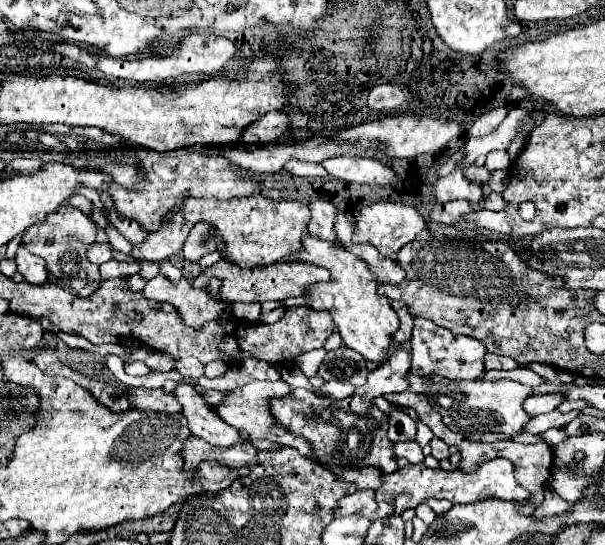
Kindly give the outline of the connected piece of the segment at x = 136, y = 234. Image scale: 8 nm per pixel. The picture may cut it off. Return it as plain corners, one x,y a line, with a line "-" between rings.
100,193
100,201
102,201
104,207
106,207
108,221
116,227
116,231
118,231
120,235
124,235
132,245
138,245
138,243
144,243
144,241
146,241
146,231
144,231
136,221
118,217
118,213
116,213
116,209
114,209
114,203
112,203
114,199
112,199
110,195

